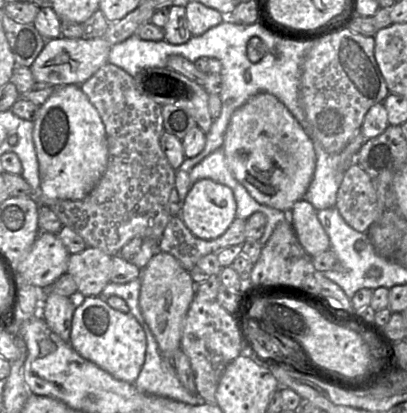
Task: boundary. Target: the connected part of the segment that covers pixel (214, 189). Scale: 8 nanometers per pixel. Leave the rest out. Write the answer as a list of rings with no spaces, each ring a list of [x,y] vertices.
[[[200,179],[187,193],[179,213],[194,236],[214,240],[225,233],[236,218],[233,191],[211,179]]]

